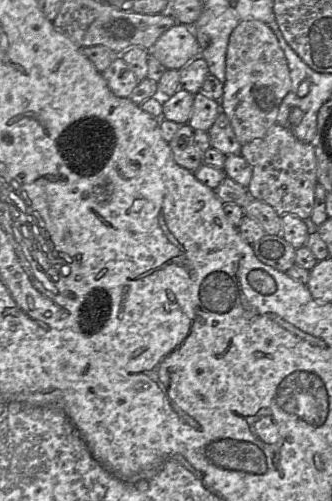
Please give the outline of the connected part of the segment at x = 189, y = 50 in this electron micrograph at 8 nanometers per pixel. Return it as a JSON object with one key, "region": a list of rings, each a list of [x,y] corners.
{"region":[[[176,23],[158,38],[149,54],[166,69],[180,70],[200,56],[201,48],[193,30]]]}

